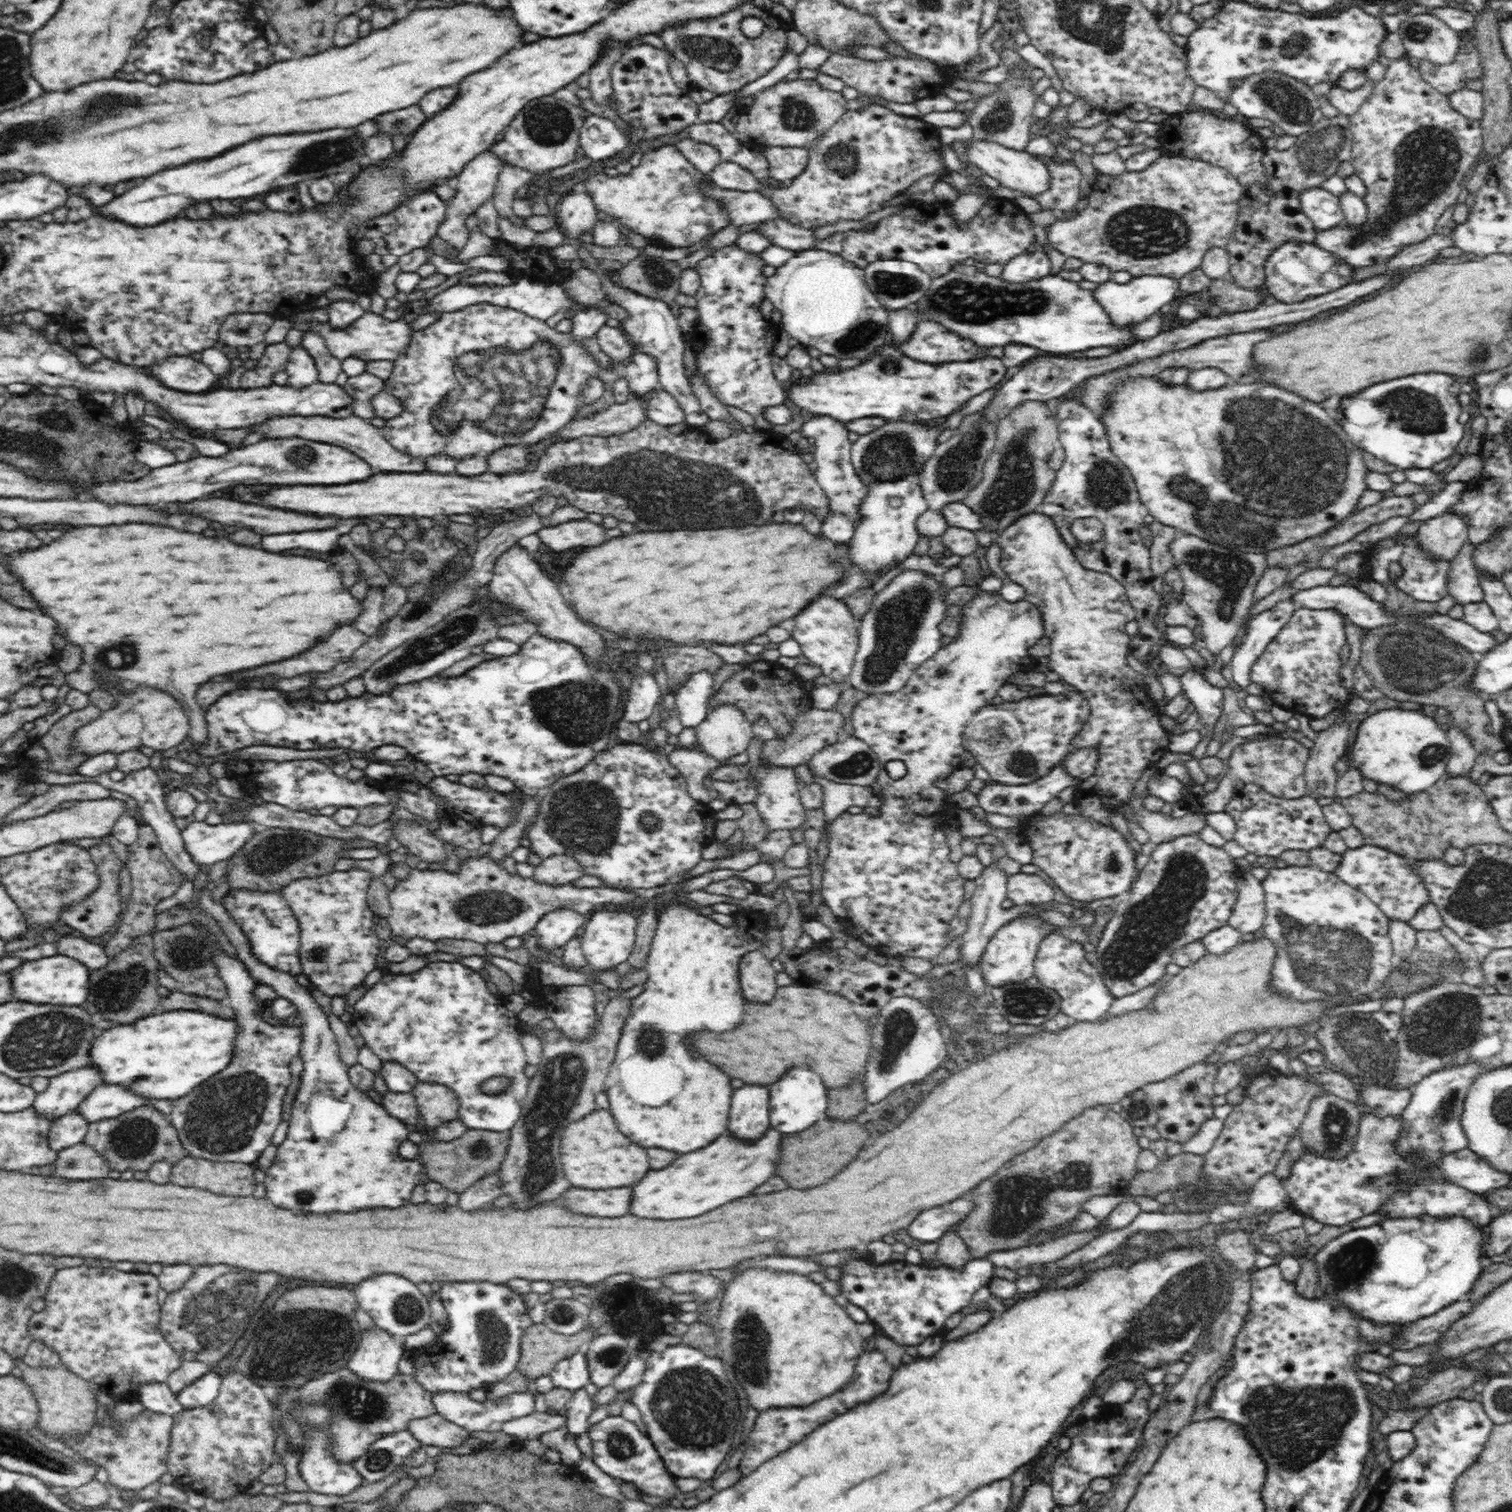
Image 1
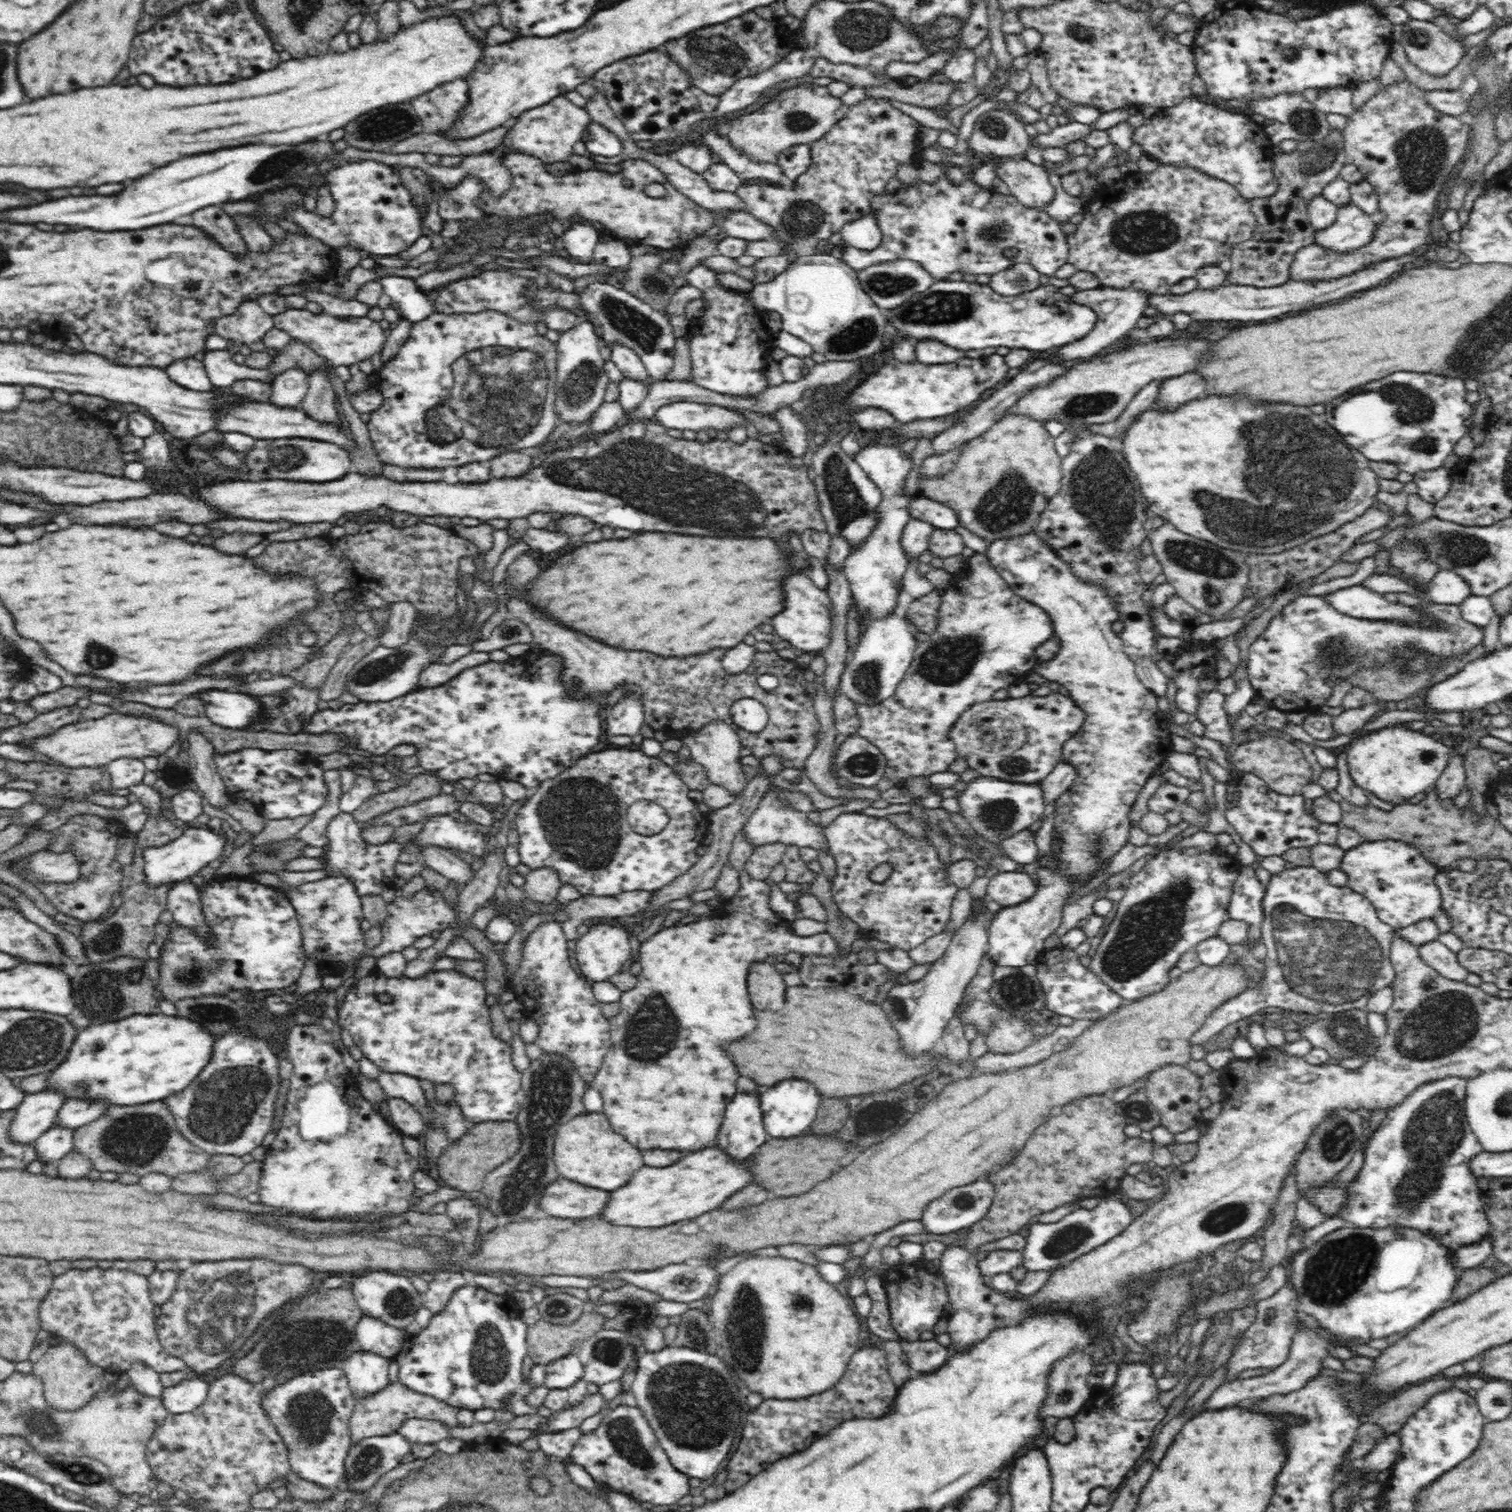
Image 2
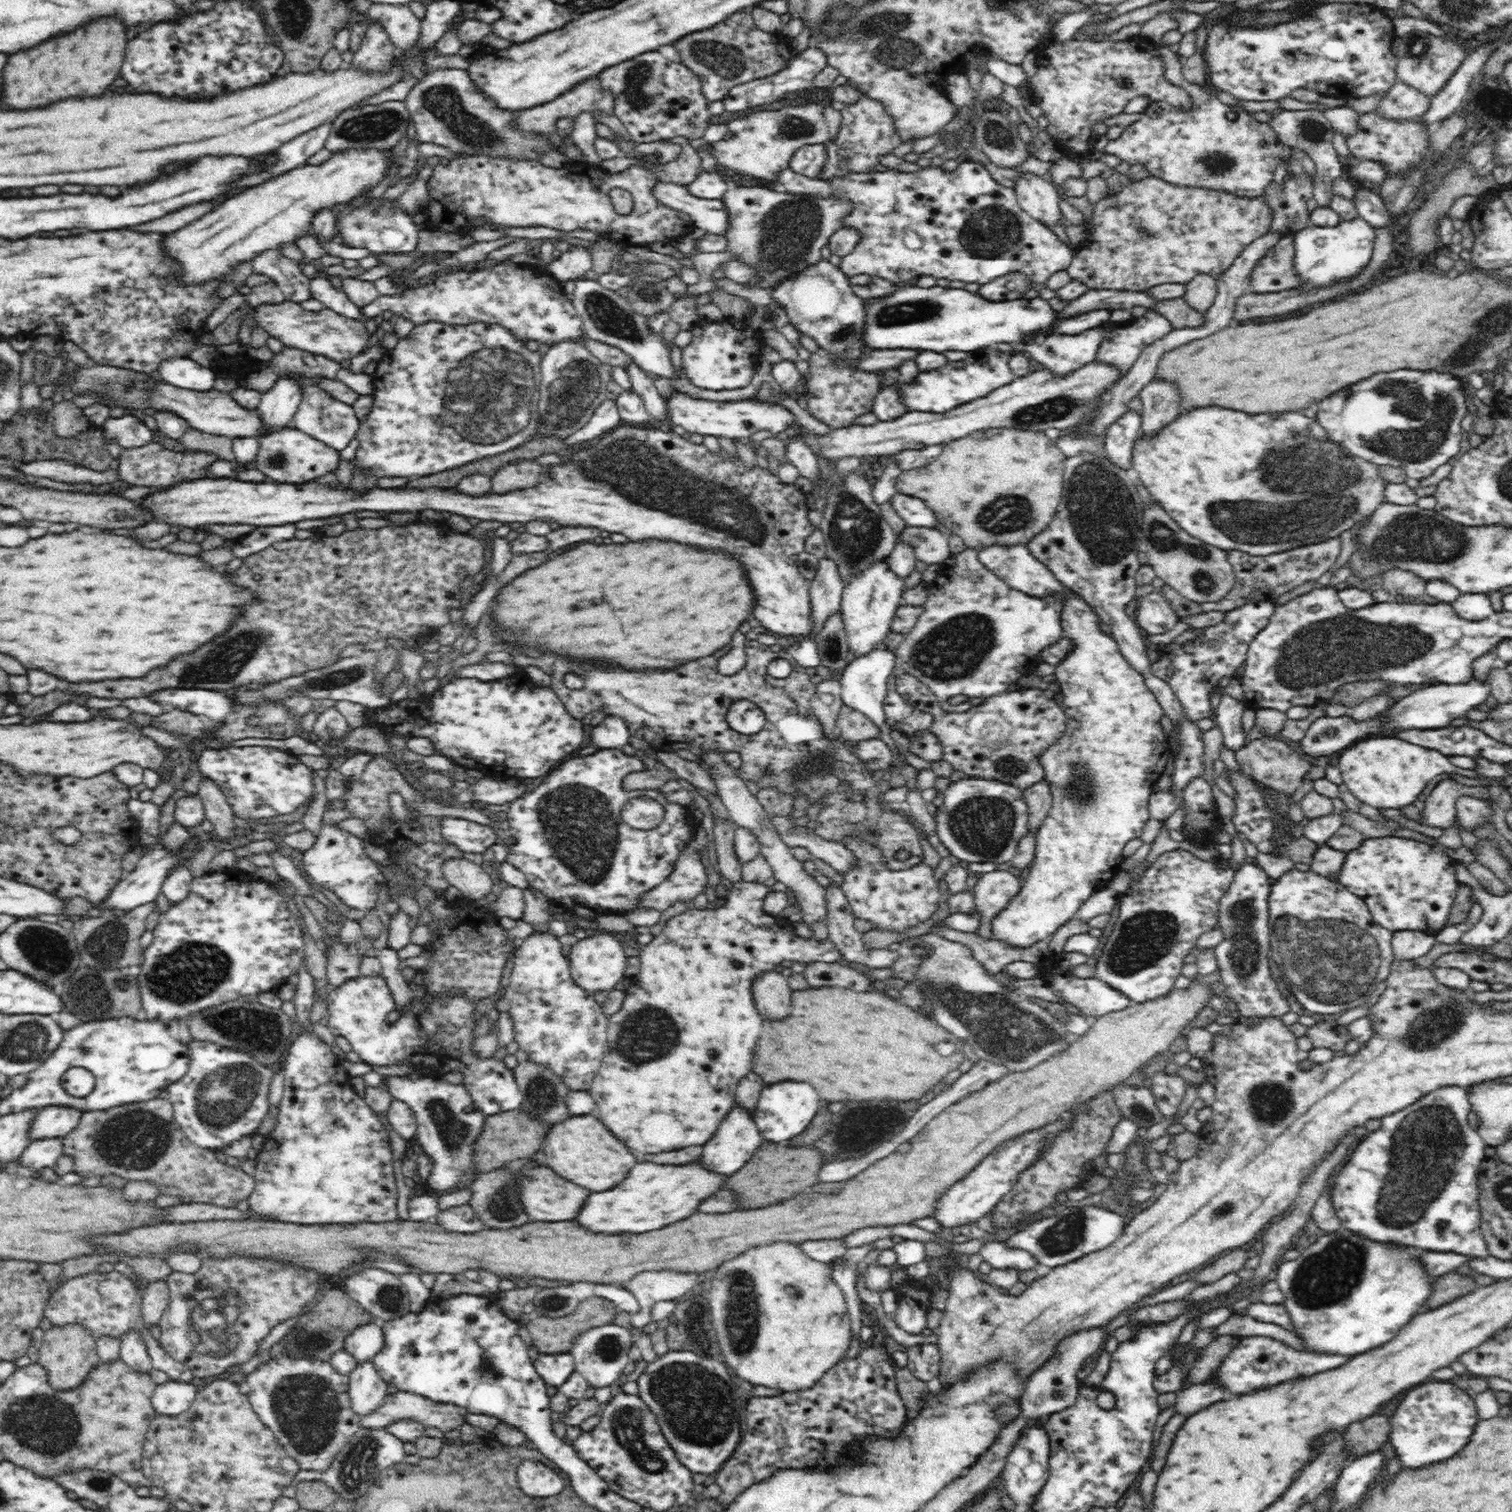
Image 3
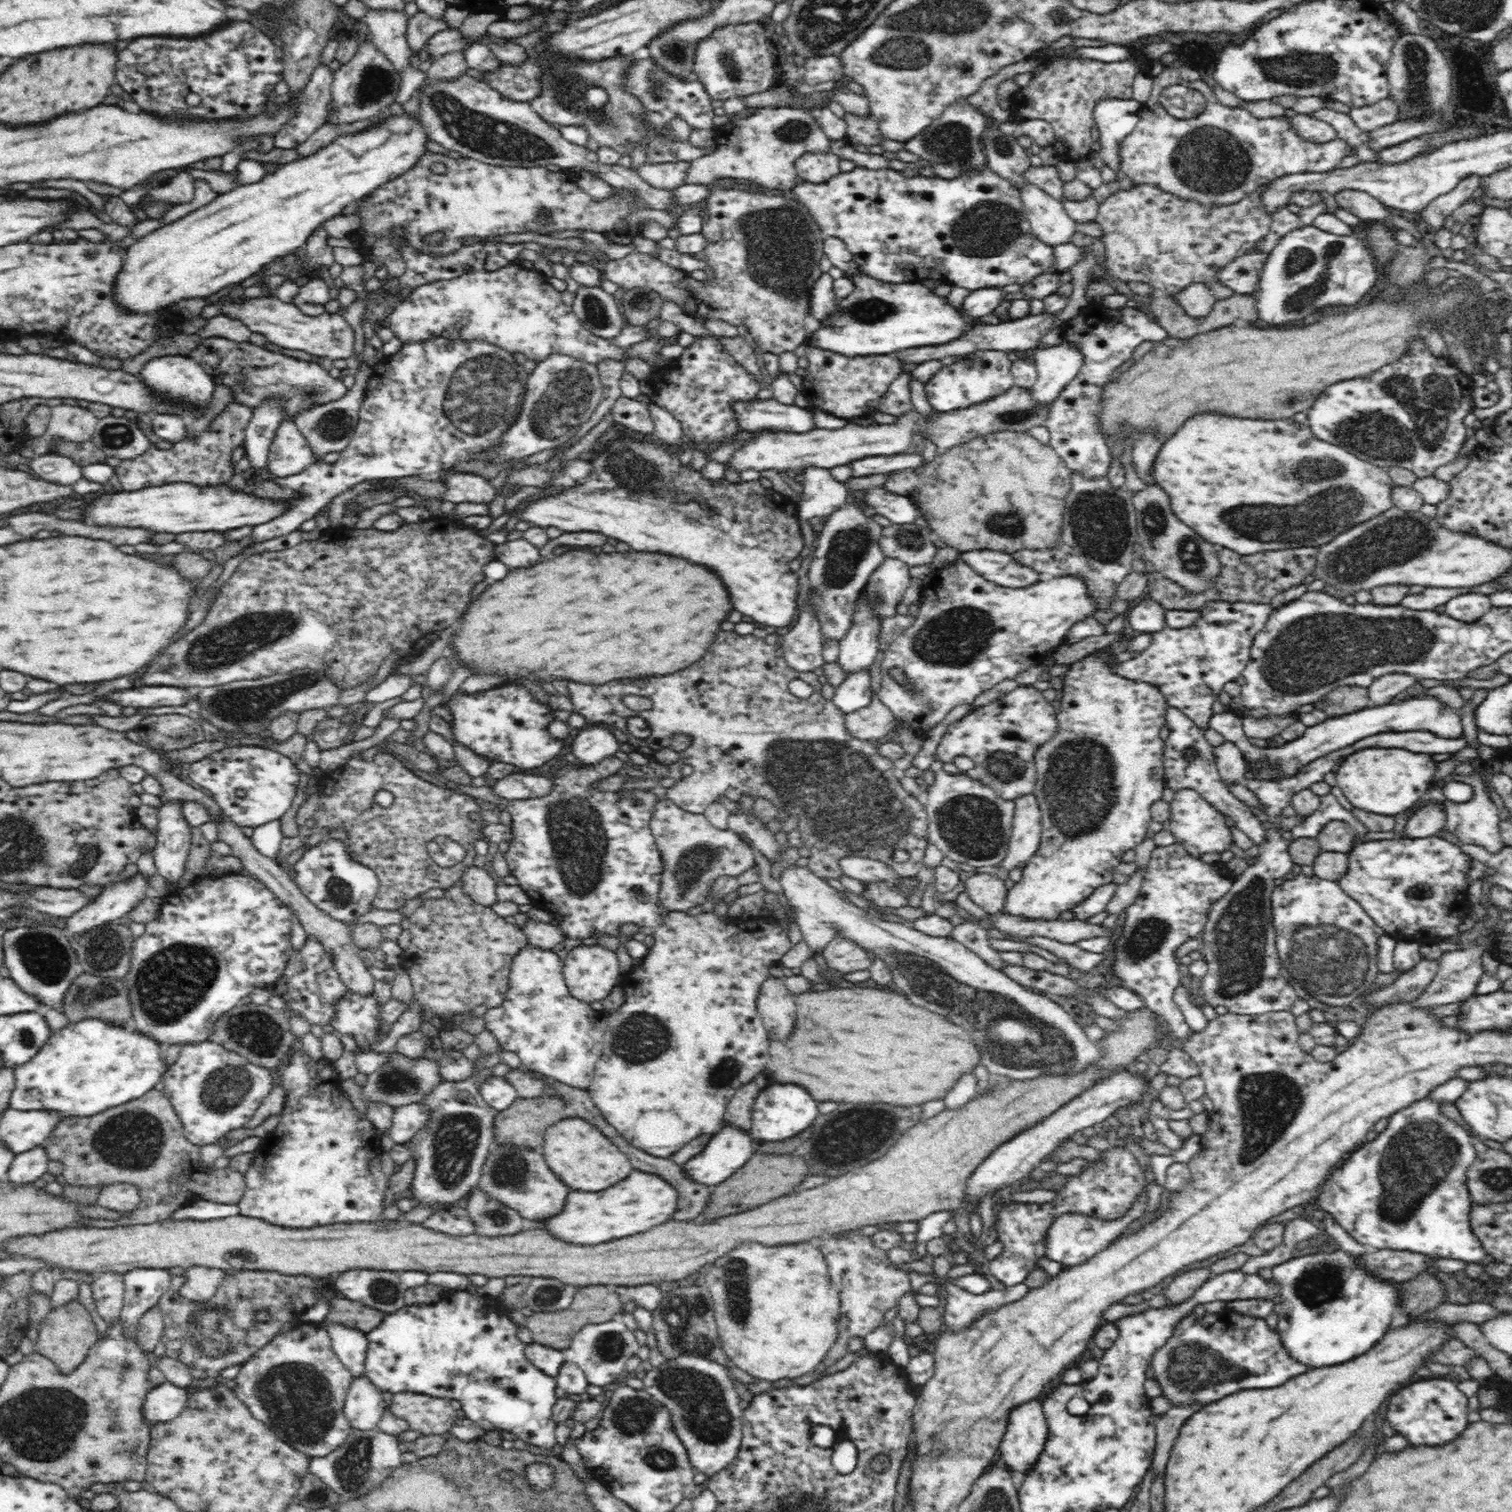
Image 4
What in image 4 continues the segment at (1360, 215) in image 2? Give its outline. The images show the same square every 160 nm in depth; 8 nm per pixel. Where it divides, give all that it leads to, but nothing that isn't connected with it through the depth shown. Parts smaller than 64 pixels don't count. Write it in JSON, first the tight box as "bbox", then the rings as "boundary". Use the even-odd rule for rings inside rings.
{"bbox":[1250,224,1376,324],"boundary":[[[1312,224],[1296,230],[1292,229],[1276,240],[1276,244],[1266,256],[1258,288],[1250,295],[1254,297],[1258,319],[1266,324],[1288,324],[1288,322],[1300,322],[1324,306],[1352,306],[1364,294],[1368,294],[1370,288],[1375,286],[1376,280],[1373,255],[1370,254],[1369,245],[1365,239],[1357,238],[1355,233],[1335,235],[1329,231],[1320,230]]]}

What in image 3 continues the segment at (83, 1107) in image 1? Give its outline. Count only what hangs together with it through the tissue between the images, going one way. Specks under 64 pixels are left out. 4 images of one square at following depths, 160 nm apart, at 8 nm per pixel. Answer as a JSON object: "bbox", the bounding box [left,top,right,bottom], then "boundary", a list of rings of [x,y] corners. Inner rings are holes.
{"bbox":[28,1106,82,1142],"boundary":[[[48,1106],[38,1109],[28,1126],[30,1142],[38,1139],[61,1138],[76,1128],[82,1111],[68,1107]]]}

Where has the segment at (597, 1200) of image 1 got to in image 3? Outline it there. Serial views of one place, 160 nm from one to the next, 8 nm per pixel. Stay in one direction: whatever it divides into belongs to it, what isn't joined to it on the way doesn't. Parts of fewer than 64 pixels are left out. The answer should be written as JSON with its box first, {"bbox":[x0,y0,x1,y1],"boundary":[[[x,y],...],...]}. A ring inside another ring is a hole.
{"bbox":[520,1164,590,1222],"boundary":[[[526,1164],[520,1171],[522,1175],[526,1176],[526,1178],[520,1178],[520,1188],[522,1188],[522,1196],[520,1196],[520,1199],[526,1214],[528,1214],[528,1218],[532,1222],[572,1220],[572,1218],[576,1218],[576,1214],[582,1208],[582,1202],[590,1194],[590,1190],[584,1190],[584,1188],[580,1188],[580,1186],[564,1180],[562,1176],[554,1174],[546,1166]]]}

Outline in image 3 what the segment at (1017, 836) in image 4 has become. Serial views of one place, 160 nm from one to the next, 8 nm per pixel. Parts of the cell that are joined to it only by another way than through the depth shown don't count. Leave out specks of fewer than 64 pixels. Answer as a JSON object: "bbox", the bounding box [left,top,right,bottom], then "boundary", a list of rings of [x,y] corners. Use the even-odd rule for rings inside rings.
{"bbox":[1022,780,1052,836],"boundary":[[[1046,780],[1038,781],[1027,789],[1022,789],[1022,801],[1026,803],[1026,835],[1036,836],[1037,830],[1042,826],[1042,822],[1049,813],[1052,806],[1052,795],[1050,794],[1051,787]]]}

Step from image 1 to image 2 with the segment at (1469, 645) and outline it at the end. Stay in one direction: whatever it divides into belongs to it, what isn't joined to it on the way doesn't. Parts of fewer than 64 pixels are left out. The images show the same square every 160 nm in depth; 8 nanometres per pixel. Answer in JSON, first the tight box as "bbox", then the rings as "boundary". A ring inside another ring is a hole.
{"bbox":[1325,584,1419,623],"boundary":[[[1361,584],[1337,590],[1326,595],[1325,599],[1338,610],[1338,613],[1353,618],[1404,621],[1404,623],[1414,623],[1419,618],[1419,614],[1413,608],[1404,606],[1403,603],[1389,602],[1383,594]]]}

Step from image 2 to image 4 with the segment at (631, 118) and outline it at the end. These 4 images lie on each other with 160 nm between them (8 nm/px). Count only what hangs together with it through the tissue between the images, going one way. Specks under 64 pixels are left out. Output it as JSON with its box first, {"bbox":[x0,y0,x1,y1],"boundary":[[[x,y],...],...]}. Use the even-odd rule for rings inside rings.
{"bbox":[626,60,717,130],"boundary":[[[636,60],[626,78],[627,90],[635,94],[647,112],[647,120],[653,128],[670,124],[674,116],[681,116],[691,128],[710,130],[713,126],[717,104],[710,98],[704,85],[695,78],[690,82],[677,80],[665,74],[661,66],[651,60]]]}

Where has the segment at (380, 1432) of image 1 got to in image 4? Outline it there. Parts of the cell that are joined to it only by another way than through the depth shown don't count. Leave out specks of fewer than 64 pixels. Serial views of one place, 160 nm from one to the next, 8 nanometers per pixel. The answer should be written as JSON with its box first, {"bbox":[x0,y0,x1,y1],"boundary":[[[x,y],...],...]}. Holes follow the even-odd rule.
{"bbox":[388,1394,459,1436],"boundary":[[[393,1394],[388,1408],[392,1414],[408,1423],[409,1430],[416,1431],[421,1436],[445,1434],[459,1419],[449,1399],[431,1397],[428,1394]]]}

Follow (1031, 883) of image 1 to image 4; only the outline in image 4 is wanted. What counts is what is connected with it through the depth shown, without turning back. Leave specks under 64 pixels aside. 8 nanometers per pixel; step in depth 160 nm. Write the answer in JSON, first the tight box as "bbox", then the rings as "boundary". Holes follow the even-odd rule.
{"bbox":[950,873,1007,971],"boundary":[[[973,873],[964,875],[963,878],[968,897],[987,914],[1003,910],[1007,897],[1003,880],[998,880],[996,876],[974,876]],[[963,922],[952,928],[950,937],[968,948],[970,952],[980,956],[992,968],[1000,971],[1005,965],[1002,959],[1000,959],[1000,954],[988,944],[988,932],[976,923]]]}

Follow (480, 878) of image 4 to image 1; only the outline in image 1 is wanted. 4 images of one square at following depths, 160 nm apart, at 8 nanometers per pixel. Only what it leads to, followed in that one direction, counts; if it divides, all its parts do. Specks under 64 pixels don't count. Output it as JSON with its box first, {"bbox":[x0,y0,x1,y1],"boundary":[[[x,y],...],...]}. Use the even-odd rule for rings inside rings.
{"bbox":[393,823,447,864],"boundary":[[[400,823],[393,830],[393,837],[427,863],[444,864],[447,861],[444,843],[436,839],[430,830],[420,823]]]}

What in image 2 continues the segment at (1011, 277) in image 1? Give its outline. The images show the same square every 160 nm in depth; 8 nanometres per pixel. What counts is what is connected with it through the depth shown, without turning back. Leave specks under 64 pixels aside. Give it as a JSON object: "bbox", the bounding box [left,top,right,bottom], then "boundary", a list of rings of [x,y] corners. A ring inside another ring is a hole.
{"bbox":[988,263,1041,296],"boundary":[[[1028,263],[1014,264],[1003,272],[991,276],[988,286],[996,294],[1016,296],[1039,287],[1041,275]]]}

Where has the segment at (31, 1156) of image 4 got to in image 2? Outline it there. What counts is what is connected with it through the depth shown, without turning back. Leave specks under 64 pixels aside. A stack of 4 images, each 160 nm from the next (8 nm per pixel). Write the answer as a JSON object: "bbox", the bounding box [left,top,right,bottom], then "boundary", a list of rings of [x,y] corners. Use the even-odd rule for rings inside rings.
{"bbox":[34,1126,73,1164],"boundary":[[[54,1126],[43,1132],[34,1142],[36,1160],[56,1164],[73,1151],[73,1131],[66,1127]]]}

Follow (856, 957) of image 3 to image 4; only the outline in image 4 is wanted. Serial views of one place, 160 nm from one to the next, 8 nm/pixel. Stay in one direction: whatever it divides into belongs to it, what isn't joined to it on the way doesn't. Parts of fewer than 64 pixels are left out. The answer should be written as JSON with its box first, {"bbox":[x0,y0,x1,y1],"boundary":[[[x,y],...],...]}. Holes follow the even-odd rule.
{"bbox":[821,936,870,974],"boundary":[[[835,936],[821,953],[826,965],[839,974],[870,969],[868,951],[845,936]]]}

